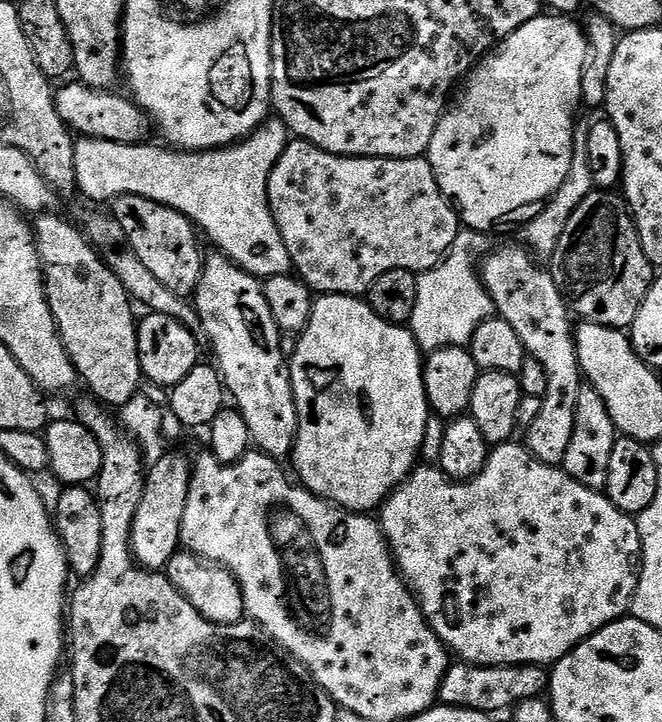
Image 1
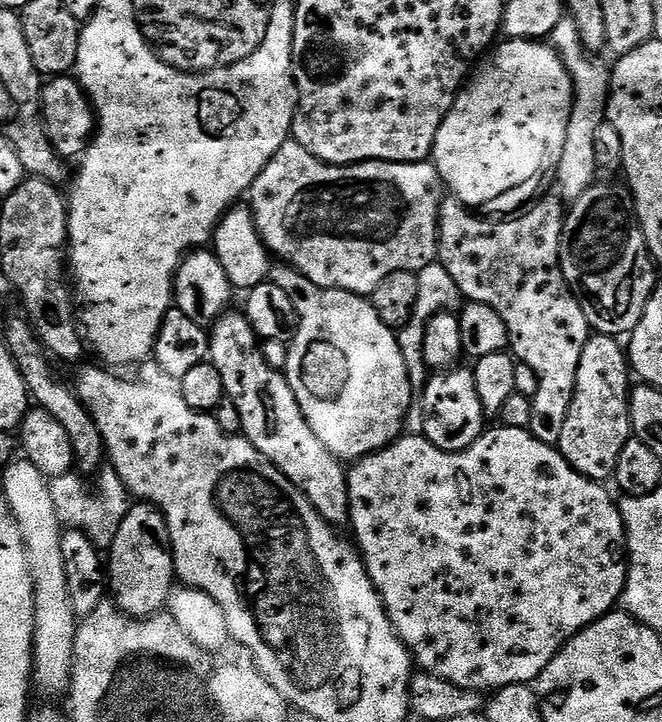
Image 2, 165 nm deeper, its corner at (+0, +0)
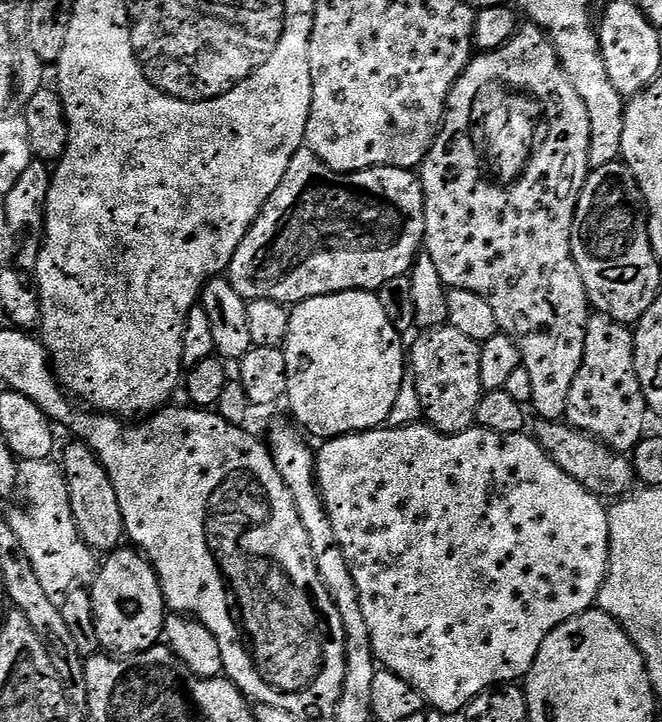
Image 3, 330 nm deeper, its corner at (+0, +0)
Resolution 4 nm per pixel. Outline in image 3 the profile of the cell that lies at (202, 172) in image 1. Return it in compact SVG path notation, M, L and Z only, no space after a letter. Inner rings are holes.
M336 292L332 296L319 296L304 300L295 305L290 312L290 326L283 342L286 354L286 374L288 375L288 395L286 404L292 407L295 423L305 433L320 436L319 438L331 438L334 436L349 436L352 432L368 432L372 428L387 425L390 412L397 401L398 392L402 387L404 371L406 369L406 344L403 344L401 333L386 318L386 310L382 310L382 302L376 292Z

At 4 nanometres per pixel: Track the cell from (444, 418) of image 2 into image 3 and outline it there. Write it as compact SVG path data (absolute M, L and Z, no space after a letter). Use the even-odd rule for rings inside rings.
M450 326L429 328L410 344L410 369L415 375L418 395L424 407L423 419L431 427L453 436L473 427L478 402L484 397L480 345Z

